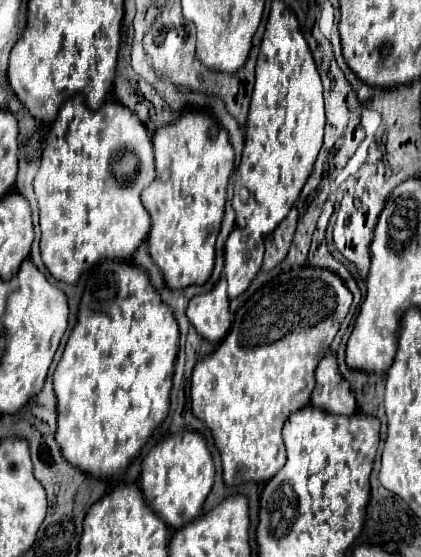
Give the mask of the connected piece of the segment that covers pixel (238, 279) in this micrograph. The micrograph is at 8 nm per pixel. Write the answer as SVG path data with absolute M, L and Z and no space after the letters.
M233 229L225 243L225 277L229 283L229 299L239 297L263 263L263 239L249 237L243 229Z

